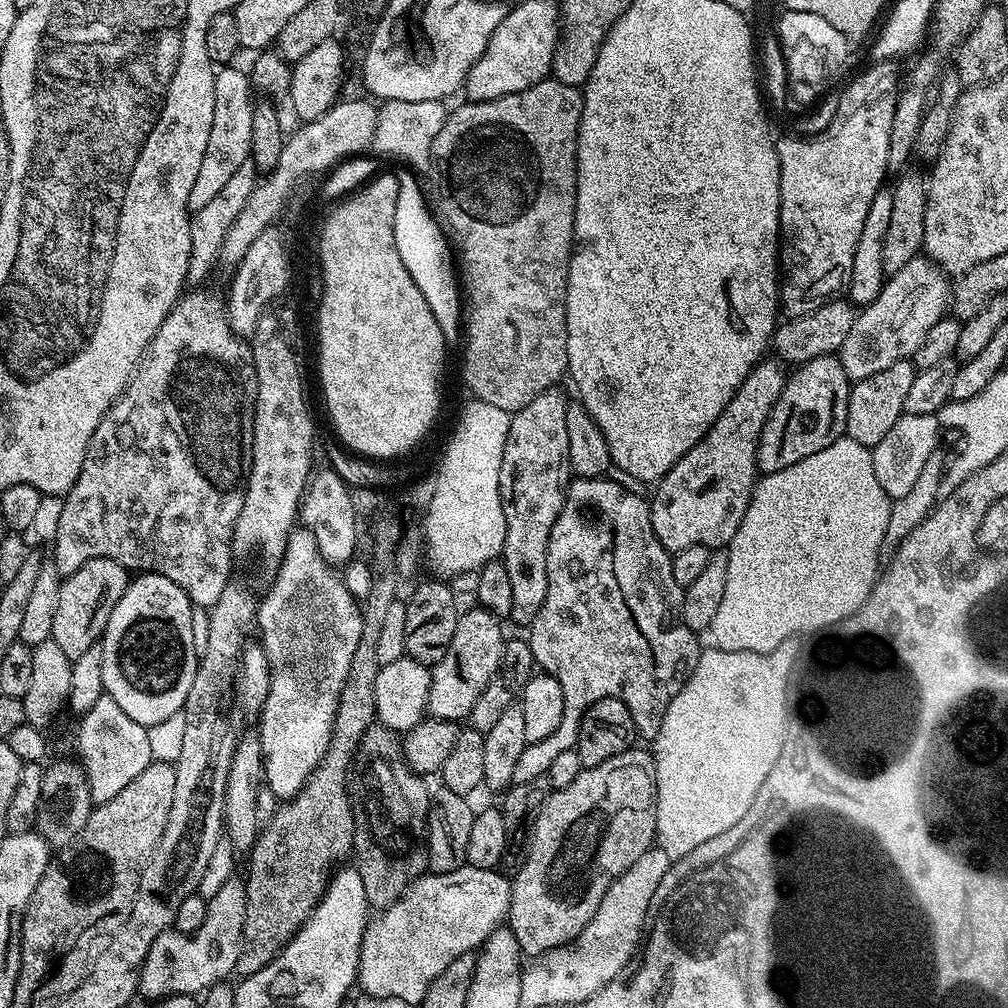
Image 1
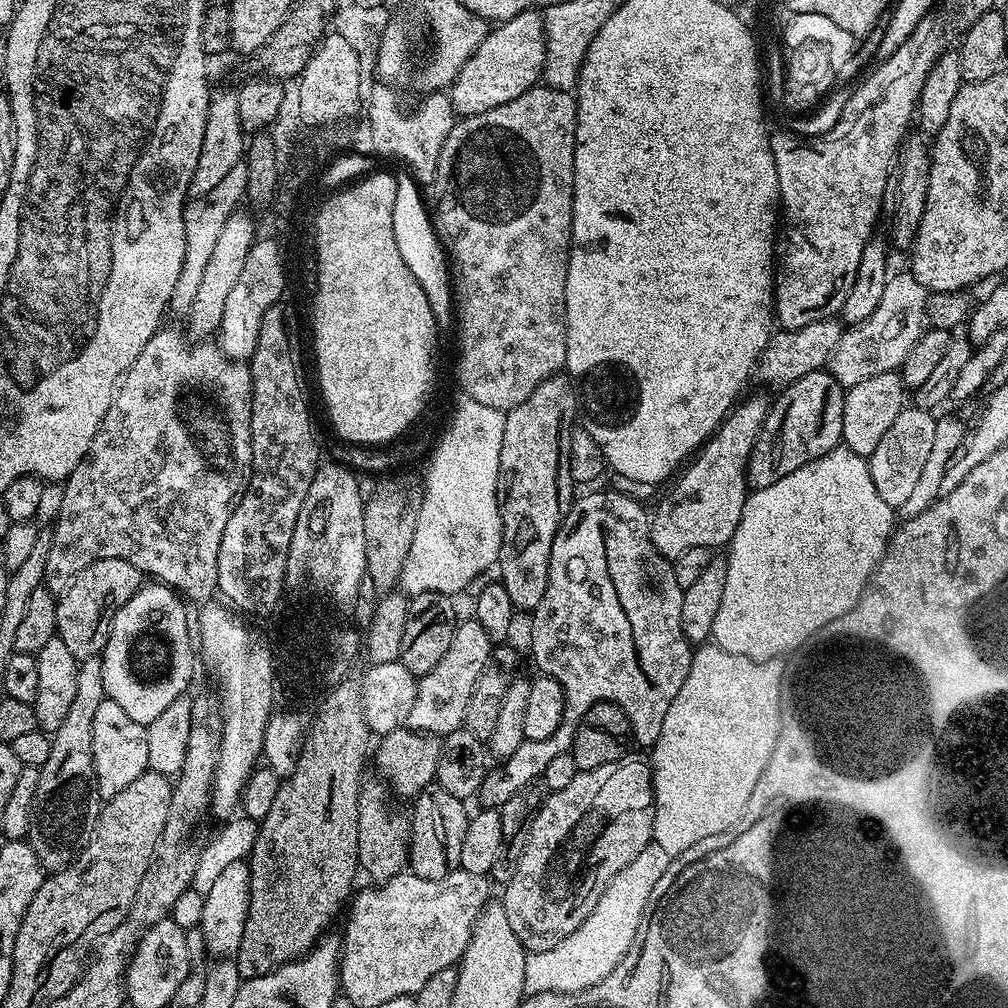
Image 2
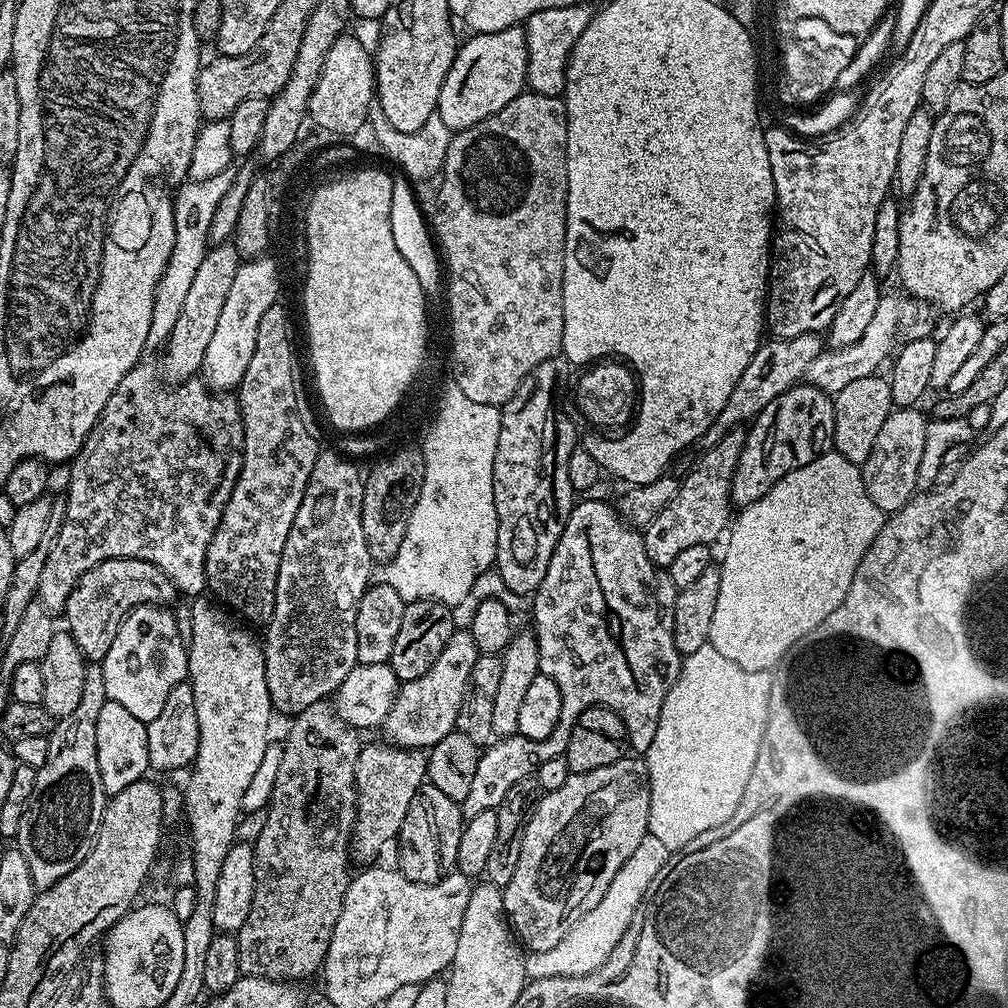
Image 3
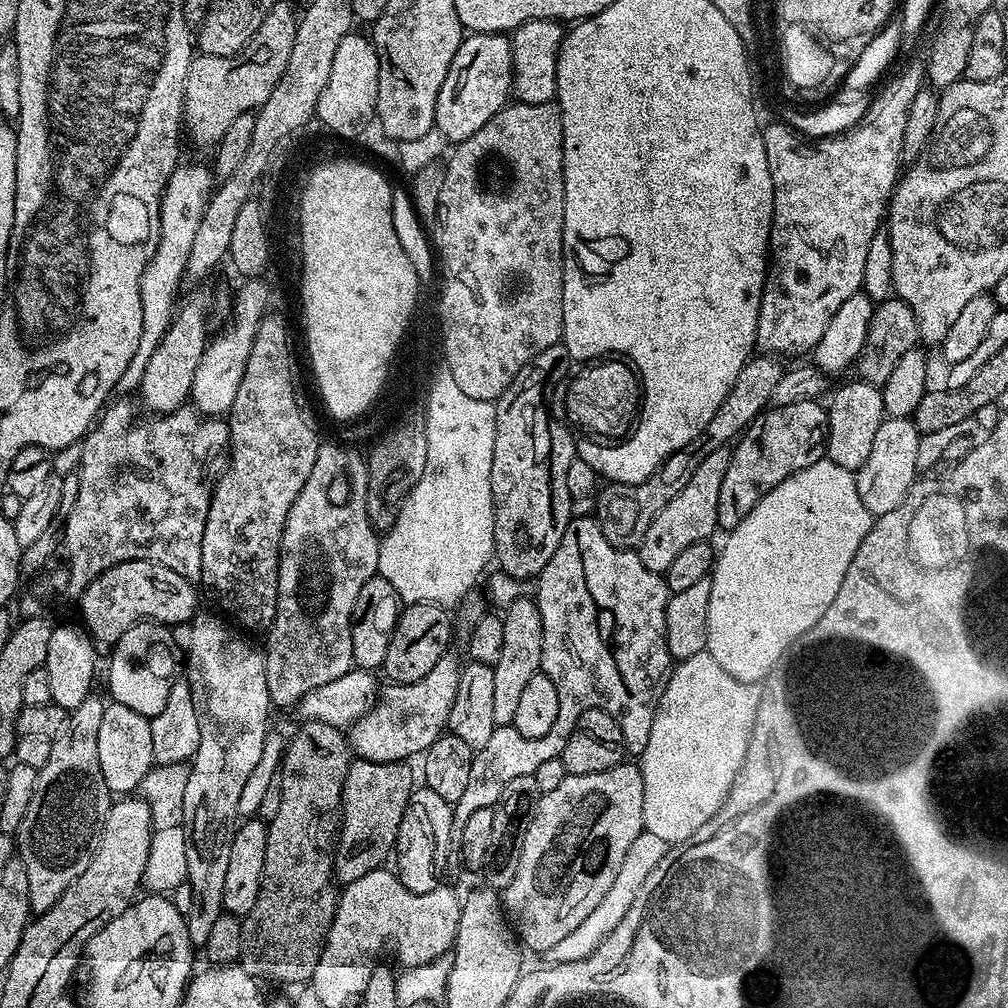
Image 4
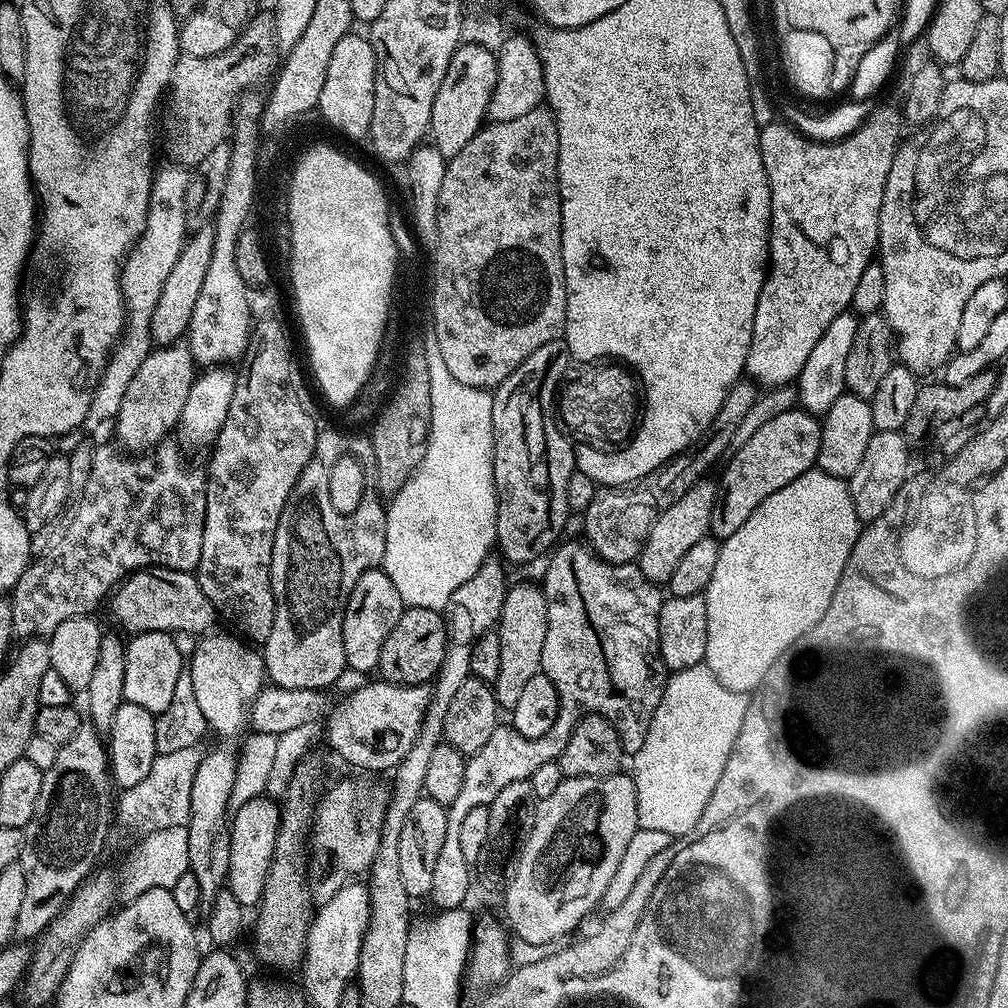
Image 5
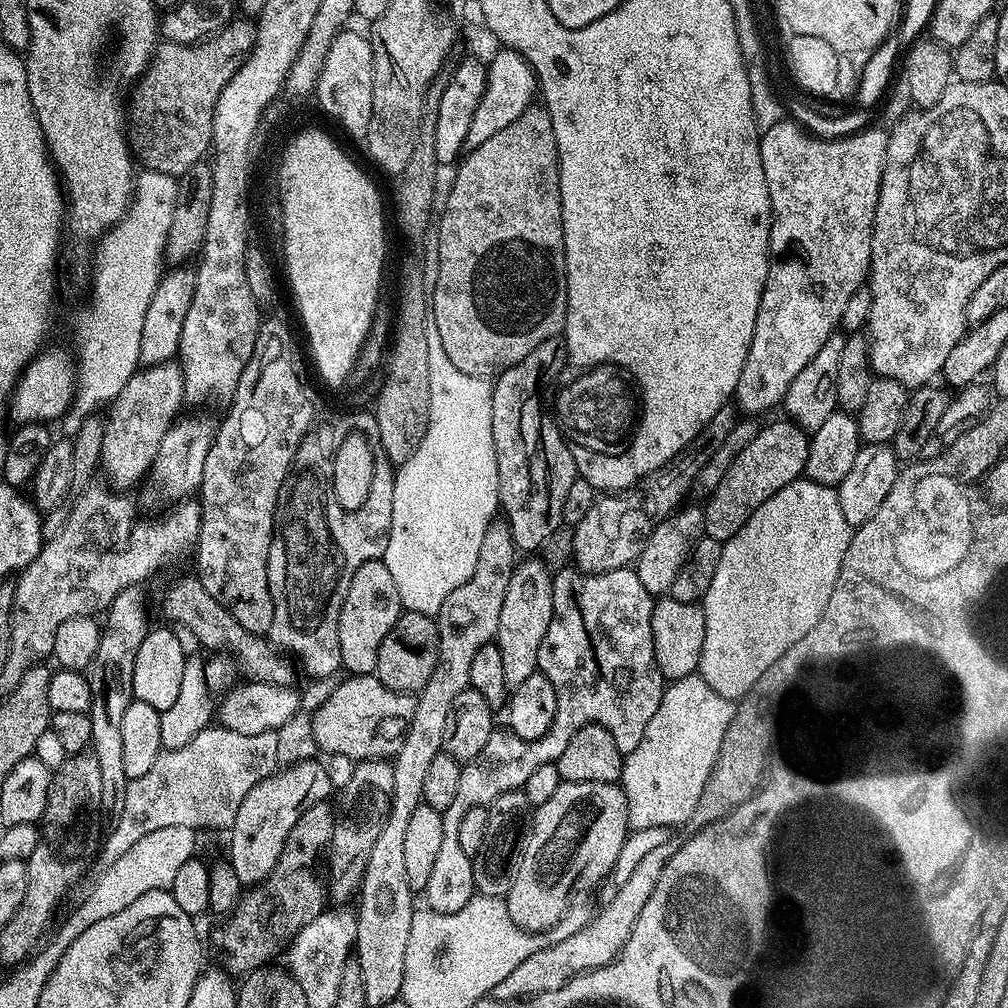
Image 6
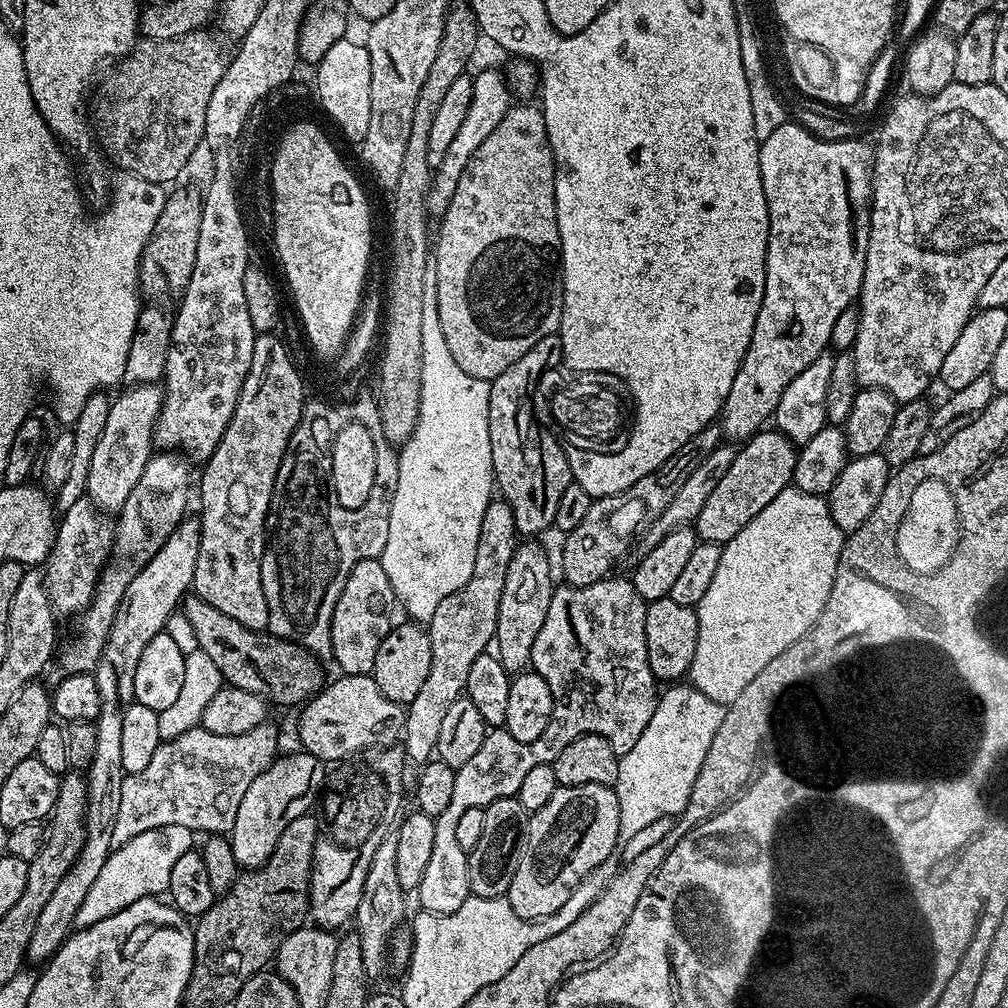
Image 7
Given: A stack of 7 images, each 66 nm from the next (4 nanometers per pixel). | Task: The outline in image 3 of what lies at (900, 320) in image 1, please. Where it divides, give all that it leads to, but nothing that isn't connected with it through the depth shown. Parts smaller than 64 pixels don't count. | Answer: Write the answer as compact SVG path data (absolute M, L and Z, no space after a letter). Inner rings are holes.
M892 294L881 295L876 313L862 338L850 344L850 346L827 349L810 362L803 381L815 388L822 389L828 395L835 396L840 393L843 387L848 386L855 379L866 378L875 375L883 364L884 360L891 357L897 345L897 338L900 334L900 320L903 314L903 303Z

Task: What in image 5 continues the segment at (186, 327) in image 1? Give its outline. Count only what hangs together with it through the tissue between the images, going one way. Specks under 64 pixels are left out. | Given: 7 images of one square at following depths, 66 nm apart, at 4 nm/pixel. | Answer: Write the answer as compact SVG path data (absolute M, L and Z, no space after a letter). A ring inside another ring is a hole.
M161 442L157 444L154 451L149 455L149 460L139 460L141 458L136 454L125 454L119 447L104 444L93 447L93 462L90 465L89 481L86 483L85 494L79 501L74 504L70 515L67 517L68 529L64 532L64 537L49 550L44 556L44 561L41 562L40 568L36 566L29 566L29 568L22 574L22 578L18 578L16 587L10 593L12 602L12 609L14 610L14 626L13 633L20 638L48 638L56 626L61 625L62 622L71 616L86 616L95 613L95 608L100 603L109 599L110 593L115 589L116 585L128 575L129 572L136 572L140 568L150 568L159 566L161 568L173 568L179 572L195 573L197 566L200 565L202 558L202 530L204 529L204 519L206 518L206 490L204 485L206 483L206 476L203 471L191 472L190 469L184 465L184 456L181 445L174 442Z

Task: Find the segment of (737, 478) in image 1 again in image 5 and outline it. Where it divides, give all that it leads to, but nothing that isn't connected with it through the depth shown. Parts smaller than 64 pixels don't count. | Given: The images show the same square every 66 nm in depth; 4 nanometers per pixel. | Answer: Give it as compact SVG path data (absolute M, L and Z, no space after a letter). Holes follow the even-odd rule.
M712 478L698 481L690 486L690 490L686 490L686 494L682 494L682 498L678 498L678 502L674 502L659 516L654 526L650 526L650 534L638 557L638 566L651 584L667 585L670 574L674 574L674 569L686 555L686 550L690 550L690 546L694 546L698 538L709 535L710 514L714 510L717 487L717 481Z

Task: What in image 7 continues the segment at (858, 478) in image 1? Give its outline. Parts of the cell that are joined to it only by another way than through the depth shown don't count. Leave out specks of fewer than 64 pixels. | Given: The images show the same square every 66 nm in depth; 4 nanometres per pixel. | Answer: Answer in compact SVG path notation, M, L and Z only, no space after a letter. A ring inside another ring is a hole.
M794 486L784 488L782 494L778 494L778 498L770 502L770 506L766 506L766 510L762 510L753 520L746 522L746 526L738 530L738 534L734 534L734 538L730 538L728 544L723 545L722 560L717 572L714 573L714 582L710 582L710 590L706 590L706 596L695 607L700 629L698 630L698 648L694 650L694 662L690 673L691 687L697 688L702 694L706 694L706 698L714 702L725 706L732 704L734 698L738 698L738 694L742 694L742 690L746 690L746 686L750 686L750 682L754 682L754 678L758 678L758 674L762 674L762 670L770 666L770 662L774 662L780 654L789 651L793 644L800 643L805 636L809 635L824 612L826 598L830 598L830 590L834 586L834 574L838 570L838 558L845 547L846 533L834 522L828 509L827 499L814 494L806 494Z

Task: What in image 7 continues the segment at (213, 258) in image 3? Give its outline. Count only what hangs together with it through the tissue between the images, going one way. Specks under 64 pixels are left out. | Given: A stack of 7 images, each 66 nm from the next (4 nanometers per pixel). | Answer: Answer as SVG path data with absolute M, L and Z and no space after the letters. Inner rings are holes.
M138 384L110 403L106 425L96 443L88 470L87 499L103 513L119 513L142 476L145 464L153 453L152 432L160 415L164 392L156 384Z

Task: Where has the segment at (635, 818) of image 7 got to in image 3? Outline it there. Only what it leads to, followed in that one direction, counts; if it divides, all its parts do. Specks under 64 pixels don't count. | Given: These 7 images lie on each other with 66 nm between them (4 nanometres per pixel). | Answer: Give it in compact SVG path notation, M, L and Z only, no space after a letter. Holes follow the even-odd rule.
M710 643L683 657L678 678L662 702L654 742L650 742L650 750L646 753L650 782L648 831L669 850L686 848L698 838L698 834L728 824L734 810L738 810L768 730L768 699L772 682L773 677L768 672L746 670L718 654Z

